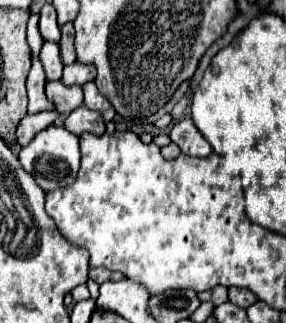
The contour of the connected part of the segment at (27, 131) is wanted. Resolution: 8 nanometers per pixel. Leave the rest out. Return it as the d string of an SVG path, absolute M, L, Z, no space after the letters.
M40 111L40 113L34 113L34 115L26 115L18 125L16 141L22 147L28 145L28 141L32 141L38 131L46 129L48 125L52 125L56 117L58 117L58 111Z

